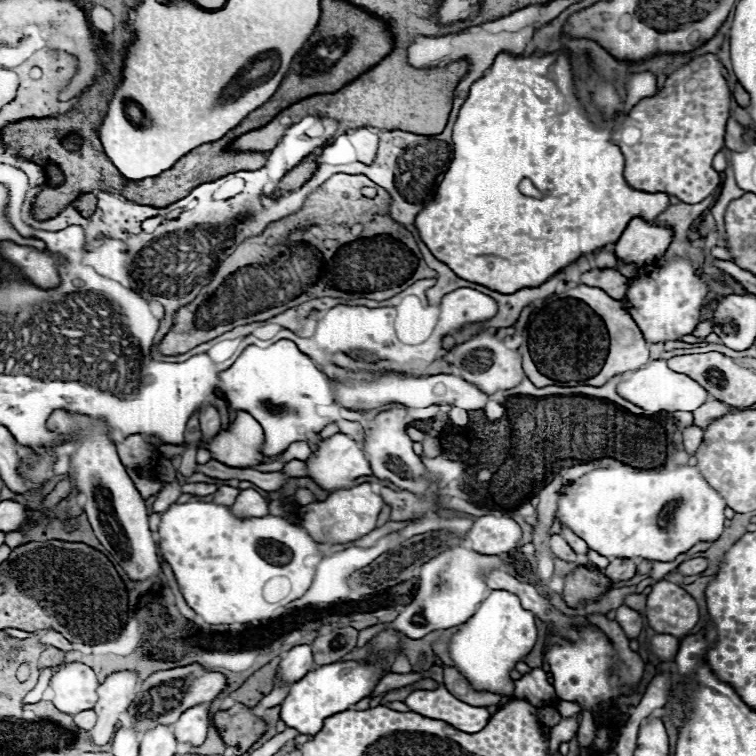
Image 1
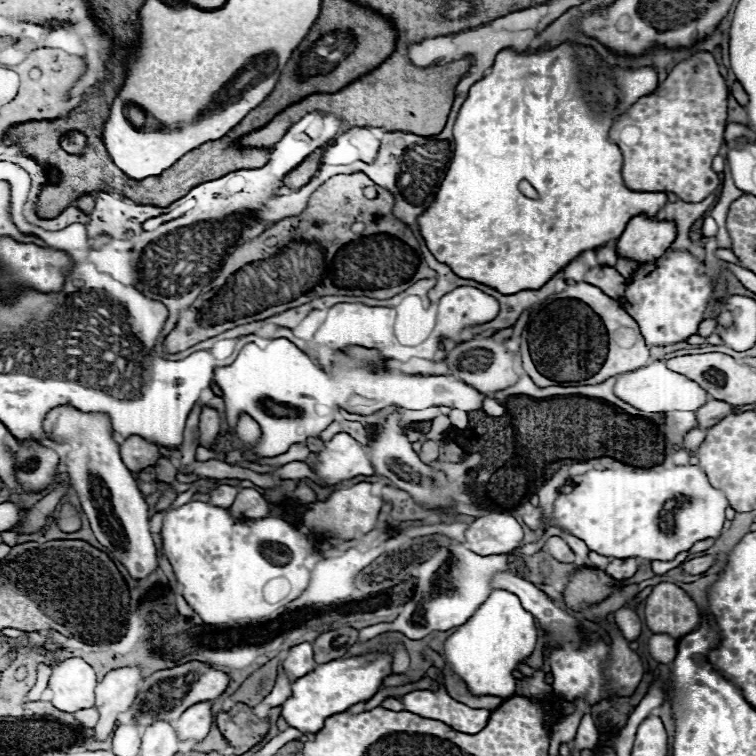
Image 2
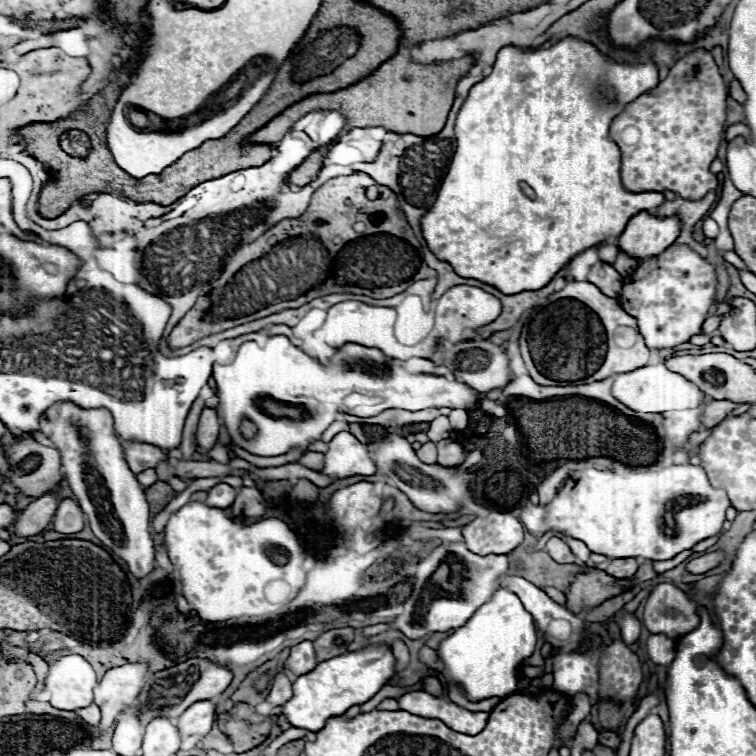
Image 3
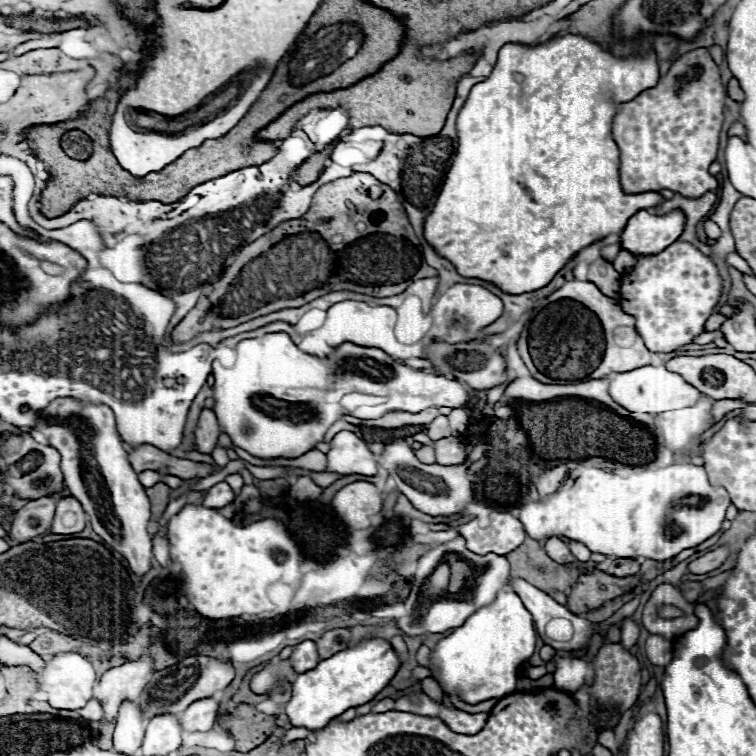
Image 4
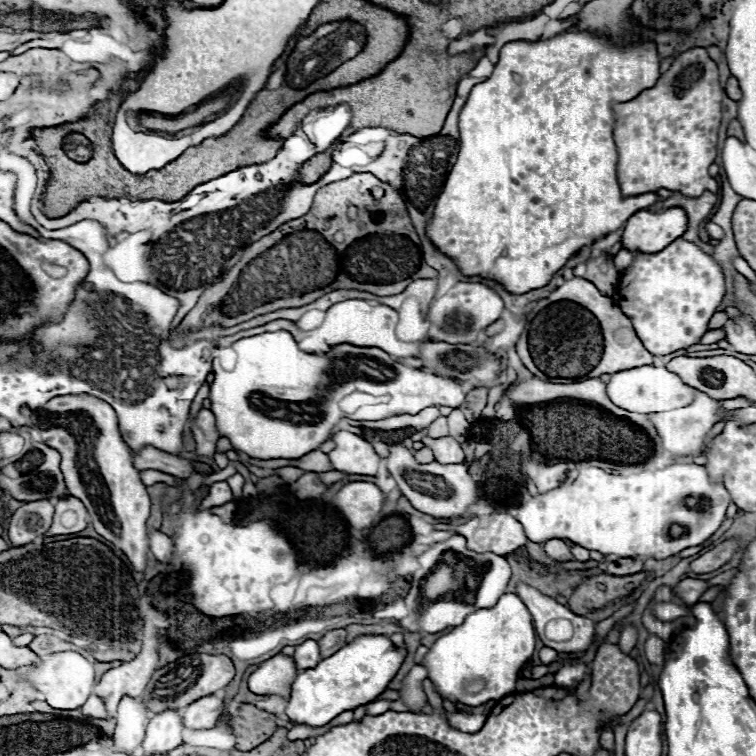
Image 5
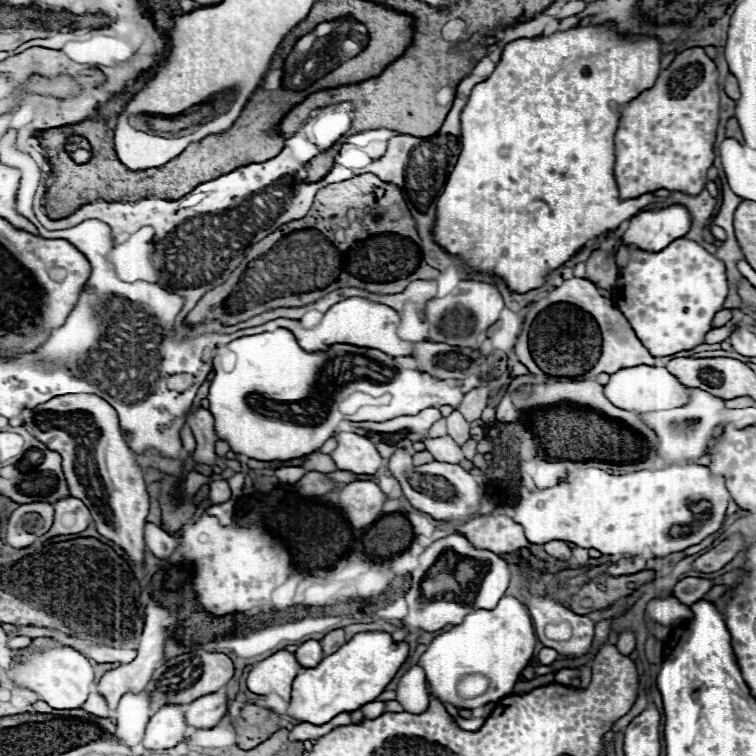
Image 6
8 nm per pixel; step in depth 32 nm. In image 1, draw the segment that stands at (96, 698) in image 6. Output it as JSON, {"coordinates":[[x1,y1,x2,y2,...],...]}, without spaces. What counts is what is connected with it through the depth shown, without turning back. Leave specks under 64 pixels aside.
{"coordinates":[[86,710,86,712,80,712,80,714,74,716,74,726,78,726,80,732,92,730,94,724,96,724,96,714,94,714,94,710]]}

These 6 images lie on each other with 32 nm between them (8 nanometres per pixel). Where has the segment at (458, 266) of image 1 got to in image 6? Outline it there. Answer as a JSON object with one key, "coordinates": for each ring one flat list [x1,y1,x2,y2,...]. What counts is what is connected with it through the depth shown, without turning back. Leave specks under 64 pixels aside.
{"coordinates":[[576,26,564,32,554,32,552,36,538,38,520,38,504,46,502,58,496,64,496,70,482,82,472,88,468,104,460,114,460,130,462,130,462,148,454,170,450,172,444,192,438,198,438,216,434,220,432,236,434,242,448,254,458,256,464,264,466,272,488,272,506,282,512,292,530,292,534,288,544,286,550,272,568,262,588,240,598,238,600,234,616,230,624,220,630,220,642,208,654,202,654,194,642,194,638,198,622,200,616,180,614,180,614,132,618,124,618,114,614,110,616,104,628,104,638,94,654,86,654,80,660,72,660,42,650,36,622,36,610,30,608,26]]}

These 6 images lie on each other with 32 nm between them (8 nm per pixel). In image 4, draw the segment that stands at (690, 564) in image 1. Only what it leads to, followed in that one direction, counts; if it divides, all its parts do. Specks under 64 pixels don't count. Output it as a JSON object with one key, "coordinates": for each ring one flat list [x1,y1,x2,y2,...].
{"coordinates":[[720,546,720,548,716,548,716,550,712,550,712,552,696,558,696,560,692,560,692,562,688,564,688,570,690,570,692,574,706,574,706,572,710,572,710,570,716,570,726,558,728,558,728,548,726,548,726,546]]}

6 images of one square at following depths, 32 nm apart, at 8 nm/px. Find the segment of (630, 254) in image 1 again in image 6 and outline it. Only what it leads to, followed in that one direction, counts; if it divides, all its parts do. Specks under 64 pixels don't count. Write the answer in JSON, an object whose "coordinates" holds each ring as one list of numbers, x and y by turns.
{"coordinates":[[674,204,654,212,638,212,630,218,628,230,622,242,646,252,660,252,676,238,682,238,690,230,690,214,684,206]]}

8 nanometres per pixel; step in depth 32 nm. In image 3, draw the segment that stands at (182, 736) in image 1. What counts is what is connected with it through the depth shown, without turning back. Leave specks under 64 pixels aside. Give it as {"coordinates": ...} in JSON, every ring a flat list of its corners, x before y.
{"coordinates":[[202,700,192,704,182,716,176,718,176,728,182,736,204,736,210,732,216,714,214,714,214,700]]}

